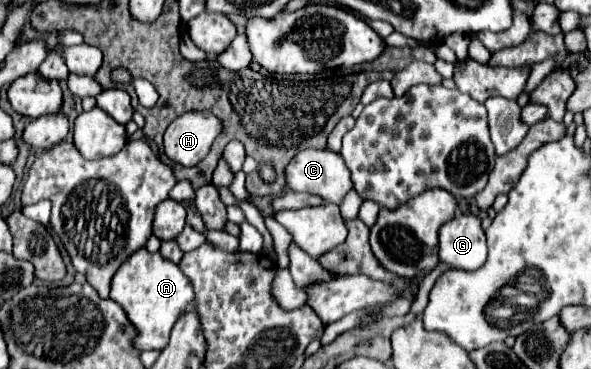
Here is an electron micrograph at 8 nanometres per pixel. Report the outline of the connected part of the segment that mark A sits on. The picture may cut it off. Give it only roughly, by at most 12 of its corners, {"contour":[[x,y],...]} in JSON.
{"contour":[[132,252],[110,298],[138,330],[138,350],[162,350],[192,284],[178,264]]}

